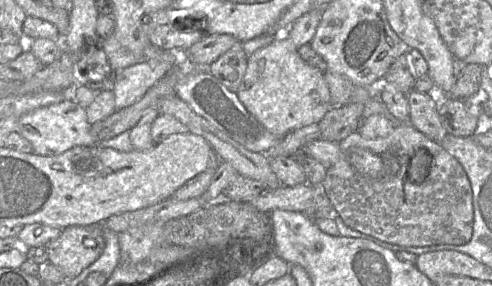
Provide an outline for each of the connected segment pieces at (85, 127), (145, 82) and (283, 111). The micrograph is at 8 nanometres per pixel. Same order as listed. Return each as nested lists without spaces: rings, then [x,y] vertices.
[[[72,96],[62,102],[40,107],[24,114],[19,119],[17,133],[31,143],[34,153],[42,156],[59,155],[76,146],[96,145],[85,108],[75,102]]]
[[[150,59],[114,73],[112,91],[116,110],[140,100],[145,92],[173,67],[168,61]]]
[[[283,35],[247,57],[246,69],[236,94],[247,111],[266,130],[276,135],[286,135],[303,126],[319,123],[331,109],[329,87],[323,72],[303,61],[298,48]]]

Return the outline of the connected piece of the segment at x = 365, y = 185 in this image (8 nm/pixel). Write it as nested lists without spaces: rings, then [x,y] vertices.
[[[410,123],[399,124],[386,137],[366,139],[353,132],[338,142],[339,158],[328,167],[322,187],[334,214],[350,228],[401,246],[463,245],[473,233],[470,181],[461,164],[438,143]]]

